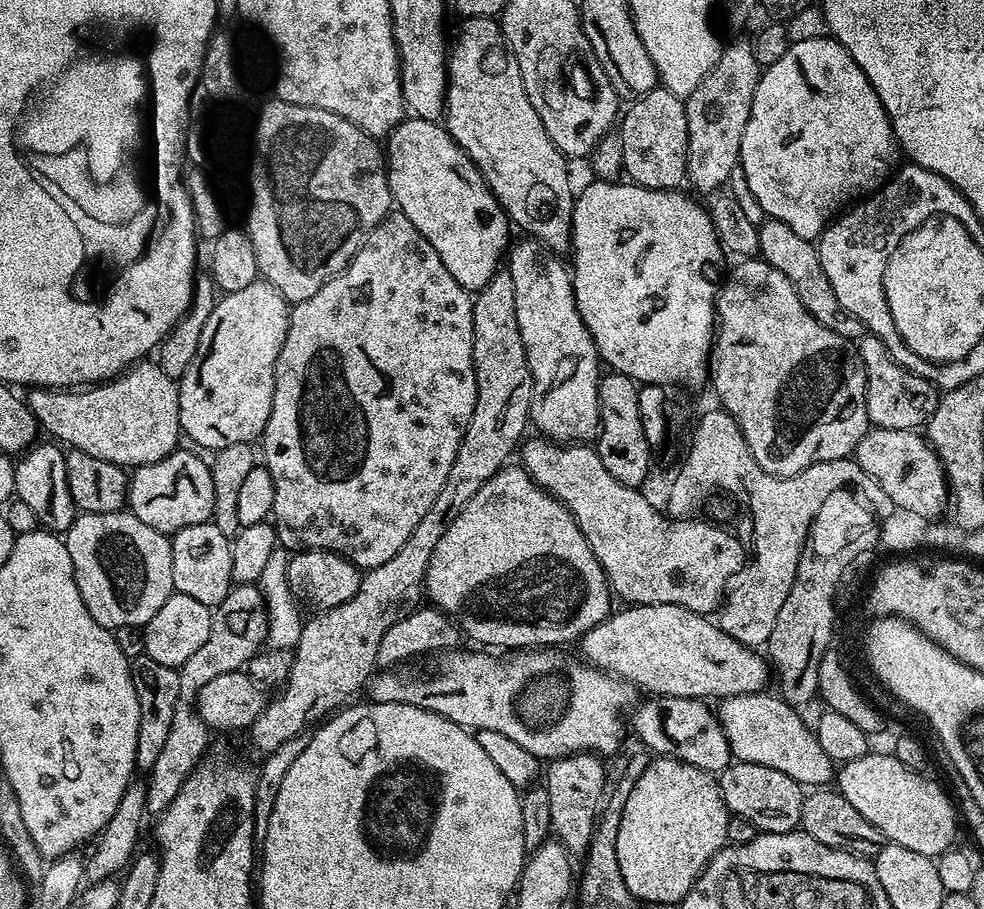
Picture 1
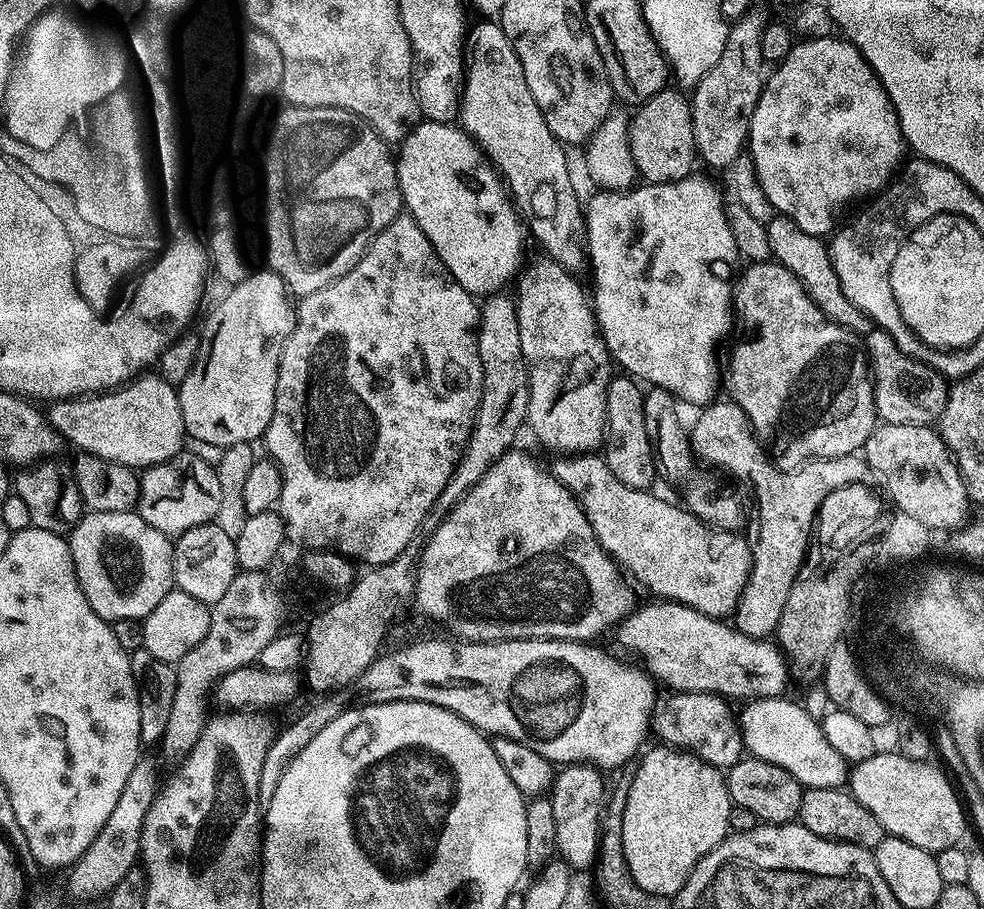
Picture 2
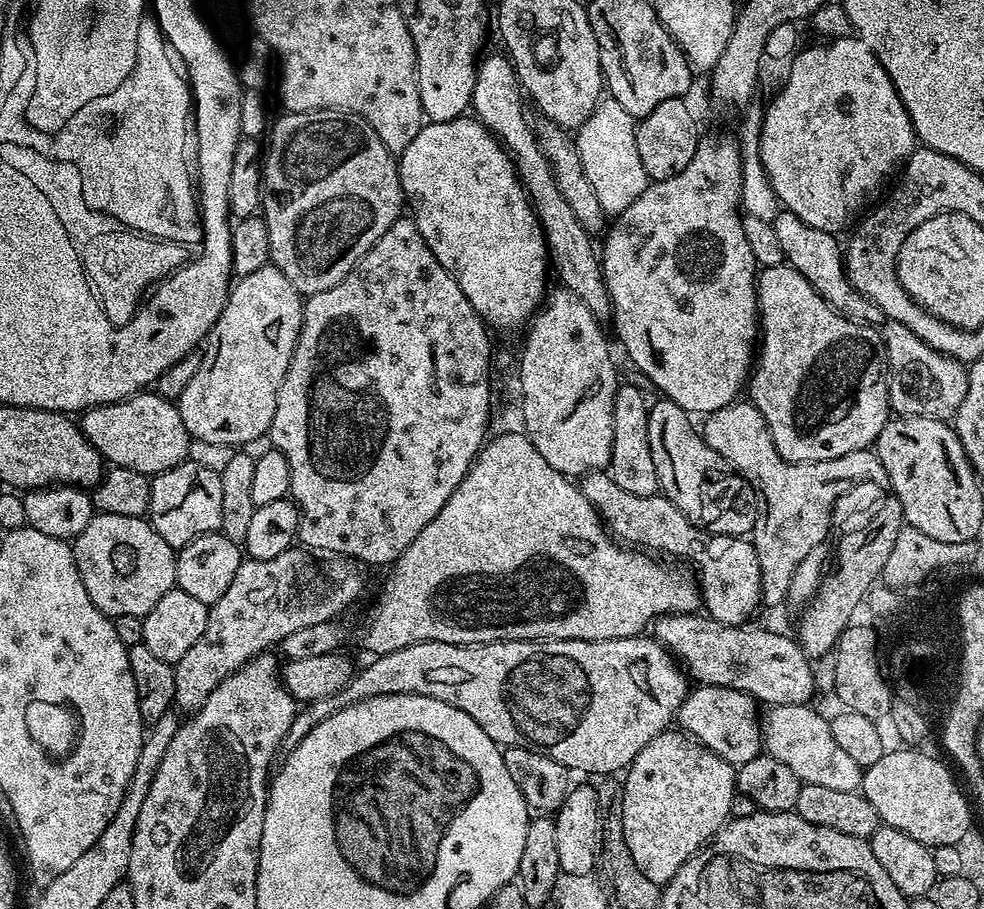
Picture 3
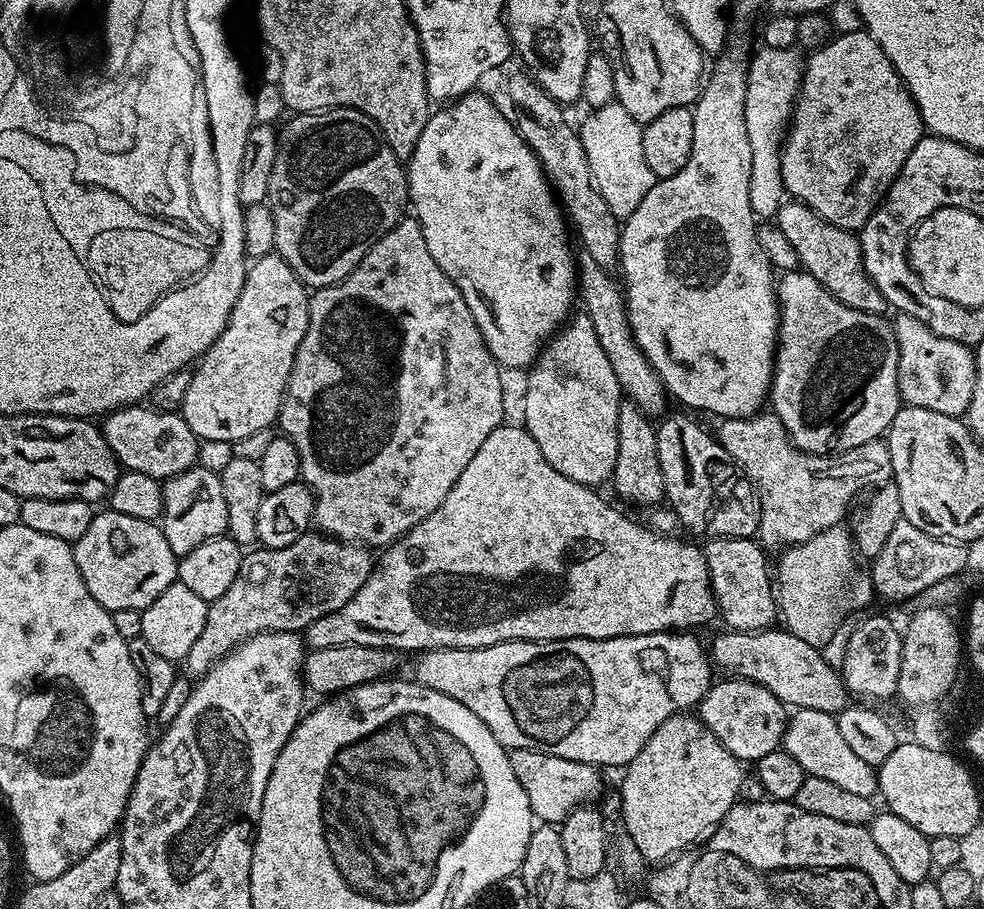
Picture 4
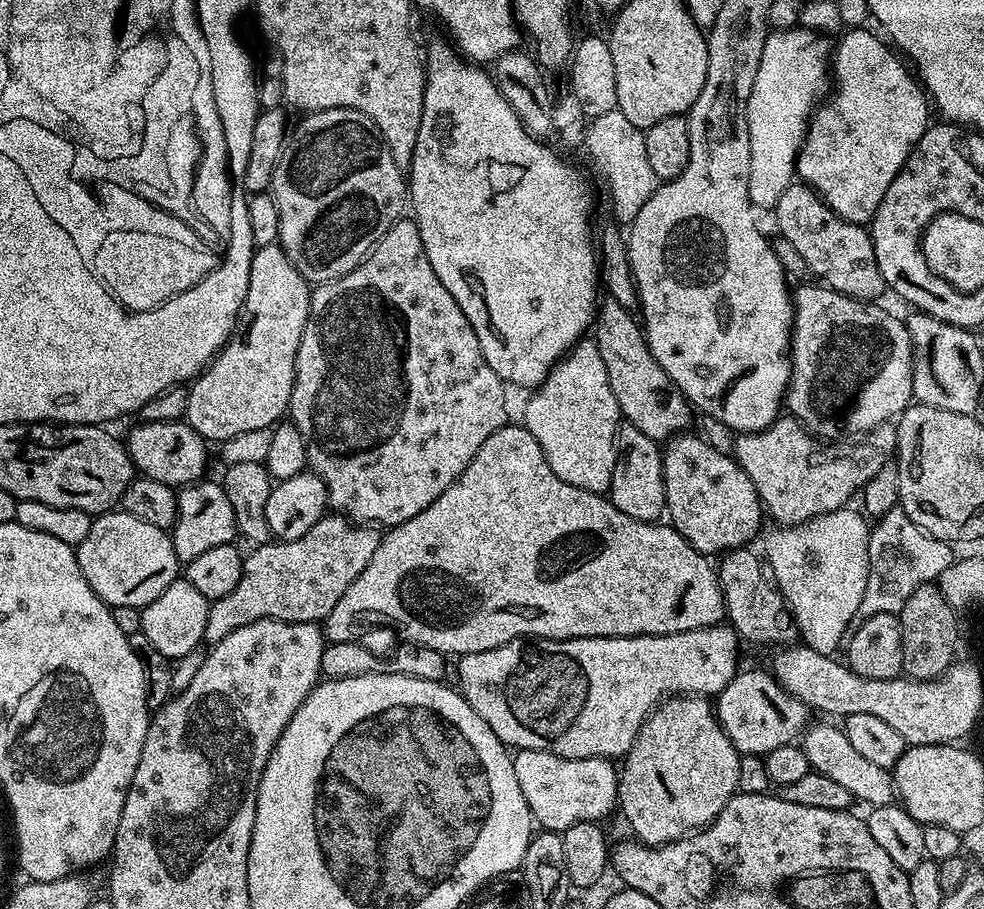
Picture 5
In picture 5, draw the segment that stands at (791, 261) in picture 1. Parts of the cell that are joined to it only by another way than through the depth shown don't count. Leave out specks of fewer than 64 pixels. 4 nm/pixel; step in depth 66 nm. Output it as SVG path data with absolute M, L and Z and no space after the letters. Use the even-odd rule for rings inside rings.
M794 182L774 209L779 235L802 254L809 273L827 287L855 300L879 301L886 285L874 258L872 233L863 224L844 221L826 201L803 182Z

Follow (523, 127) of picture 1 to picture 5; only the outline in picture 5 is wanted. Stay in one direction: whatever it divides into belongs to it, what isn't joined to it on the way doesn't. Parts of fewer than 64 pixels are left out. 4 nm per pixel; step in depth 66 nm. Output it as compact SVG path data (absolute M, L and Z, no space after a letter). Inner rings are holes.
M611 298L601 299L594 321L594 339L610 378L610 390L614 390L620 415L627 423L638 426L646 438L657 442L671 440L683 433L687 424L693 423L694 412L688 399L674 386L666 370L658 366L654 354L650 354L641 321L633 313L618 306Z

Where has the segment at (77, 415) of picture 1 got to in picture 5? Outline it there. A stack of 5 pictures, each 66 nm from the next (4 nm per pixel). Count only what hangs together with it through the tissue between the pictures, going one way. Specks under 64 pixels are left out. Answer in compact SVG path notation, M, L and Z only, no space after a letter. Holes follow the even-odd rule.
M175 420L149 424L140 422L137 425L126 439L126 447L132 467L140 476L149 476L154 482L163 484L187 486L205 475L209 445L189 424Z

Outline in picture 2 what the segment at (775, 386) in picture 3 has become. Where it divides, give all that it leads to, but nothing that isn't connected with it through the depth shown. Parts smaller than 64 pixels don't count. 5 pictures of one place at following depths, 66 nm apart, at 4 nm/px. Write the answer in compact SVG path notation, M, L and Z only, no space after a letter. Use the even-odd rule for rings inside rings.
M775 262L749 263L748 269L740 276L740 285L737 283L734 288L734 308L738 313L738 324L744 327L744 333L740 336L740 341L736 344L736 349L732 352L732 361L726 364L726 392L733 404L736 404L746 414L746 418L752 423L752 429L756 431L756 437L760 439L770 453L771 459L776 467L785 470L800 467L801 464L808 463L809 460L825 460L826 458L838 458L839 456L851 456L859 453L863 449L871 432L876 429L878 417L876 414L876 402L874 400L874 390L872 389L872 370L868 358L868 349L865 341L857 333L846 330L838 326L806 294L802 282L790 274L781 264Z

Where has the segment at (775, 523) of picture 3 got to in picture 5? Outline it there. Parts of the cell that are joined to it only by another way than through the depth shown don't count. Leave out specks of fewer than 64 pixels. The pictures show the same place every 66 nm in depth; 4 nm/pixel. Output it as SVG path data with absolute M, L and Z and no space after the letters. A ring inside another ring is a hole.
M784 414L761 432L737 435L734 459L742 470L746 470L750 482L754 482L763 511L767 515L769 512L777 525L785 526L805 523L815 516L845 507L848 499L855 492L857 495L864 484L895 457L896 446L897 432L890 422L878 425L855 442L821 446L817 437L800 425L799 420Z

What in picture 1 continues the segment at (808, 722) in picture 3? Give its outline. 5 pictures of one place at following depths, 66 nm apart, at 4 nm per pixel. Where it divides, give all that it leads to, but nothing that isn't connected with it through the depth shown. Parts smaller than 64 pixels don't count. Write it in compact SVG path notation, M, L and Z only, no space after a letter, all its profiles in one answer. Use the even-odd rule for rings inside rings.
M757 694L754 696L729 696L719 701L718 715L720 725L728 735L728 744L732 747L732 755L737 761L745 760L762 766L770 766L774 770L782 770L782 774L790 774L801 786L824 786L828 779L833 779L834 762L818 746L815 731L803 725L799 711L793 705L786 703L779 695Z

